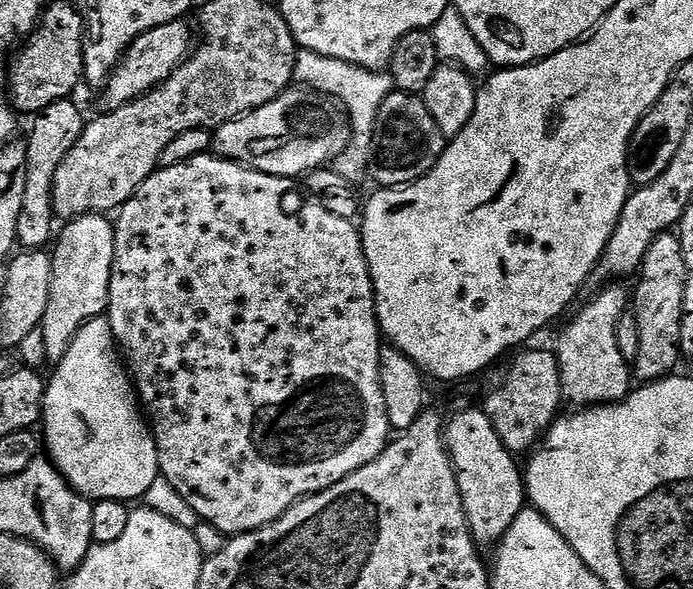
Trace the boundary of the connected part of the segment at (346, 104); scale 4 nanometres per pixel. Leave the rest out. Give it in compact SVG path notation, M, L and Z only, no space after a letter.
M303 50L296 53L295 79L301 85L307 86L325 96L339 102L348 114L352 123L352 142L348 149L338 157L339 175L349 182L357 182L370 168L370 149L372 147L372 131L378 118L378 110L382 102L394 91L392 77L387 71L371 72L362 66L354 66L350 62L342 62L334 58L326 58L322 54L314 54Z

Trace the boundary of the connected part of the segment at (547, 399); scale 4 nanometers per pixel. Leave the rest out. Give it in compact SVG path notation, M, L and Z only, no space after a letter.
M531 348L517 351L507 361L508 369L493 382L493 392L482 401L484 412L490 418L498 438L502 438L506 450L513 454L531 453L562 412L560 404L564 400L564 391L555 351Z

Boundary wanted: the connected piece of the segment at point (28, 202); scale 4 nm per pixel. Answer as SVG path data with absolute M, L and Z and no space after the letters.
M75 99L59 100L35 117L32 129L28 132L26 143L26 194L22 194L22 214L18 214L18 234L16 239L19 247L24 250L44 250L53 243L54 228L52 220L57 219L52 208L52 183L54 174L58 174L58 166L62 166L62 158L74 150L74 142L82 138L82 130L86 116L80 113Z

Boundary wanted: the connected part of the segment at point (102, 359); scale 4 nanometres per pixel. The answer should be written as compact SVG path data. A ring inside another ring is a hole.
M107 315L96 316L80 327L78 334L70 342L70 350L66 350L55 368L56 373L52 380L50 376L46 384L42 413L42 440L46 445L47 459L68 479L68 485L73 490L93 502L139 501L146 490L150 490L150 485L161 476L156 437L142 411L134 381L122 363L122 353L112 336Z

